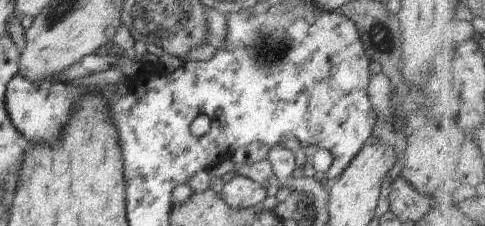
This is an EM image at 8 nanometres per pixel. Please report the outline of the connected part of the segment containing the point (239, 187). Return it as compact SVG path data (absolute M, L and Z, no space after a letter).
M237 175L222 187L220 195L229 207L245 209L261 204L267 192L253 180Z

